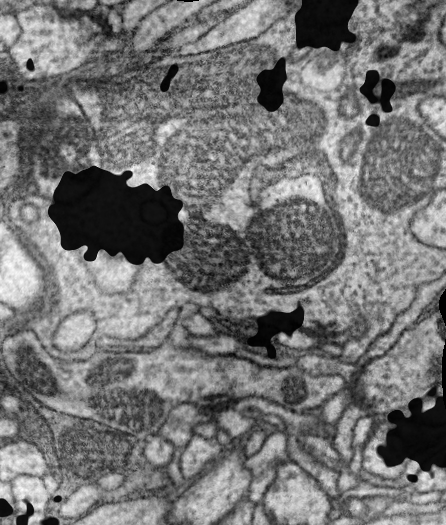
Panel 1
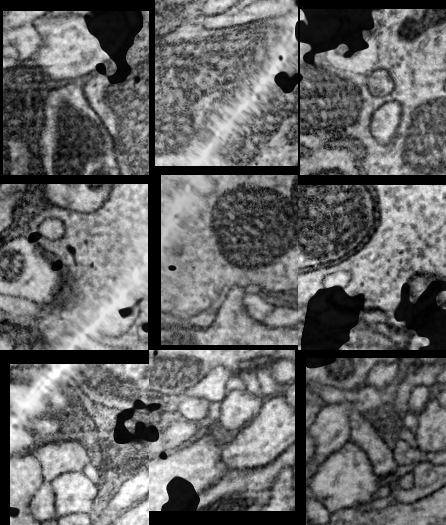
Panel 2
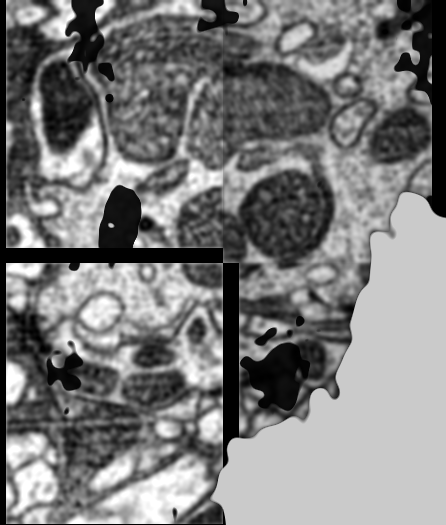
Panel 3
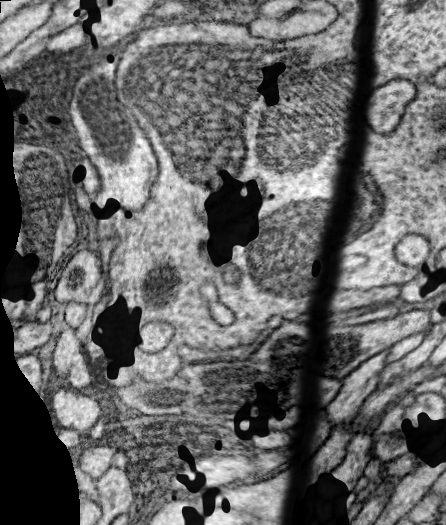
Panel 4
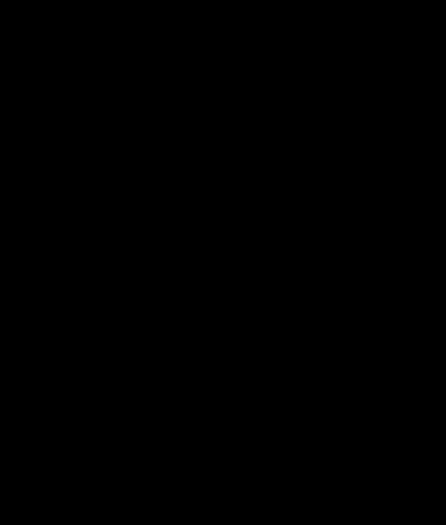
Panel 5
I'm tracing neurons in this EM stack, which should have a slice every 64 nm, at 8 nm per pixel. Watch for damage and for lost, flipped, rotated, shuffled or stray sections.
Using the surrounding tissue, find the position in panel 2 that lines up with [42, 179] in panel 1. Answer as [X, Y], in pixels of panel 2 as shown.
[61, 194]

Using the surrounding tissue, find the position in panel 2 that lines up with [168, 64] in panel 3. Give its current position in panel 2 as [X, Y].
[178, 84]

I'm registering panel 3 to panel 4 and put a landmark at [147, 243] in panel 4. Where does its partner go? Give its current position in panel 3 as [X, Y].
[87, 215]

